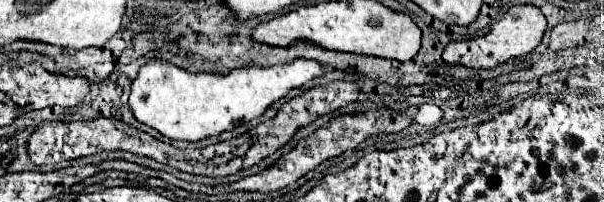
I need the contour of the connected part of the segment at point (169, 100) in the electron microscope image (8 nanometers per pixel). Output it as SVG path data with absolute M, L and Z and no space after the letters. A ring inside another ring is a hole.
M152 57L140 67L138 77L132 81L128 103L140 123L160 131L162 135L182 141L202 141L210 135L220 135L238 123L252 121L292 87L302 87L320 73L324 73L324 69L312 59L294 59L286 65L272 67L250 65L222 75L210 71L192 73L170 61Z

